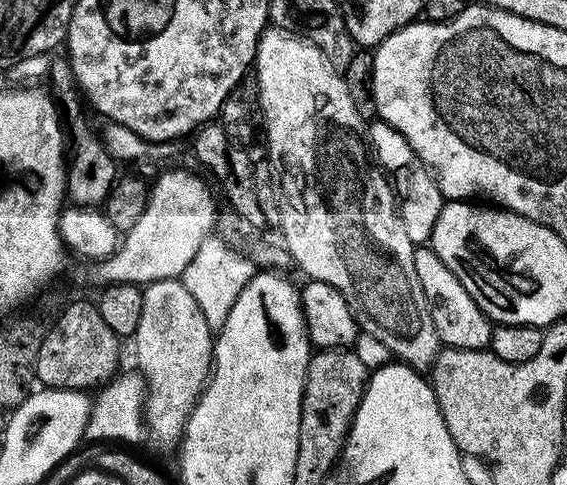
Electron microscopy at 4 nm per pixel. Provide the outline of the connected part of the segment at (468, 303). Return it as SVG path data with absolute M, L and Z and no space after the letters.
M421 246L413 254L413 275L415 283L423 290L423 298L427 302L427 310L431 314L431 322L437 331L437 339L446 348L462 348L463 350L488 349L489 339L494 330L488 316L479 310L479 306L463 290L463 282L447 270L443 258L434 252L432 247Z

